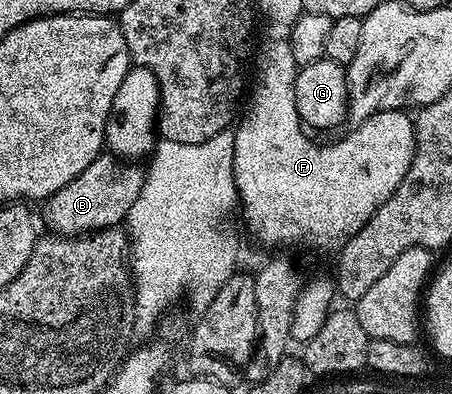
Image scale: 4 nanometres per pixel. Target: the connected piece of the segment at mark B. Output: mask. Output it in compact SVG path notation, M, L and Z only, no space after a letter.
M108 151L102 152L82 173L75 175L67 187L45 198L45 225L49 228L46 230L58 237L83 237L86 233L120 226L129 216L131 203L135 203L139 191L143 191L146 170L137 165L140 164L130 163Z

